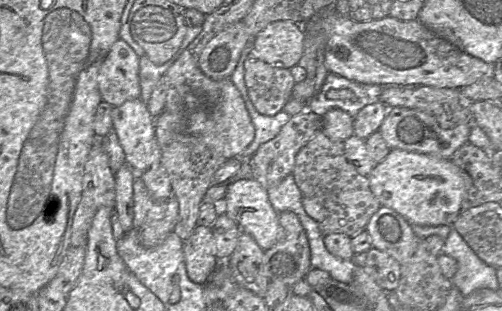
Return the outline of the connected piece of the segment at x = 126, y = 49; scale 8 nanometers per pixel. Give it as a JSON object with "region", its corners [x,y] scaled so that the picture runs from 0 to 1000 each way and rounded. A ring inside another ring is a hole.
{"region":[[[241,122],[203,199],[193,267],[201,318],[223,344],[279,318],[277,180]]]}

